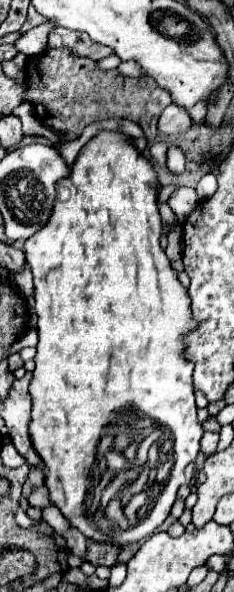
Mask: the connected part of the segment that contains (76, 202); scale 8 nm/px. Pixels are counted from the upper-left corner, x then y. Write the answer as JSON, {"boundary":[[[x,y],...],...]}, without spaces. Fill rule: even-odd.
{"boundary":[[[99,132],[93,140],[89,140],[83,150],[79,152],[79,158],[75,160],[73,168],[71,168],[71,174],[61,180],[57,184],[57,200],[55,200],[55,206],[53,206],[53,214],[49,218],[49,222],[43,226],[43,230],[39,230],[33,238],[29,238],[25,244],[23,244],[23,254],[25,254],[25,262],[29,264],[31,268],[31,274],[33,274],[33,285],[35,288],[34,299],[35,299],[35,313],[37,316],[37,334],[39,334],[39,342],[37,342],[37,354],[35,354],[35,370],[33,370],[33,380],[29,384],[29,394],[31,394],[31,400],[33,400],[33,410],[31,410],[31,422],[29,422],[29,436],[31,436],[31,444],[33,448],[37,450],[39,458],[43,460],[43,466],[45,466],[45,486],[49,490],[49,502],[53,506],[57,506],[61,510],[61,514],[69,520],[69,524],[73,528],[77,528],[79,532],[85,534],[85,538],[89,540],[95,540],[95,542],[111,543],[115,546],[131,546],[131,544],[137,544],[139,540],[147,538],[149,534],[153,534],[165,520],[167,516],[171,514],[171,506],[175,502],[175,496],[177,496],[177,490],[181,484],[185,484],[185,476],[183,476],[183,470],[185,466],[197,458],[199,454],[199,442],[201,442],[201,436],[203,436],[203,428],[197,420],[197,404],[195,404],[195,396],[193,396],[193,362],[189,362],[185,358],[185,350],[187,350],[187,342],[185,342],[185,336],[195,330],[197,322],[191,314],[191,304],[189,304],[189,294],[187,290],[181,286],[181,282],[177,280],[177,272],[171,268],[171,262],[169,258],[165,256],[163,248],[159,246],[159,236],[161,236],[161,216],[159,216],[159,208],[157,208],[157,188],[155,188],[155,182],[157,182],[157,174],[151,166],[151,162],[147,158],[141,156],[141,152],[135,150],[135,146],[129,142],[127,136],[119,134],[119,132]],[[125,408],[135,408],[139,412],[143,412],[147,418],[155,420],[159,426],[165,426],[171,430],[174,440],[174,465],[172,467],[169,480],[159,496],[159,500],[154,502],[153,508],[151,508],[151,514],[147,514],[145,518],[137,522],[135,526],[129,527],[125,530],[121,530],[120,533],[116,533],[114,536],[108,536],[100,530],[95,530],[95,526],[91,522],[87,522],[87,516],[77,516],[77,512],[81,512],[81,504],[83,504],[83,478],[87,478],[87,474],[91,472],[91,466],[95,462],[95,450],[97,450],[97,444],[103,436],[103,428],[111,424],[113,416],[117,412],[123,412]]]}

